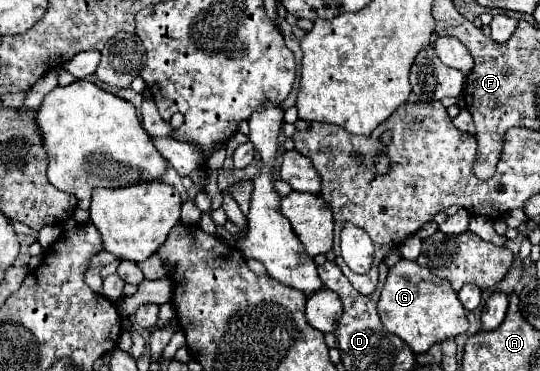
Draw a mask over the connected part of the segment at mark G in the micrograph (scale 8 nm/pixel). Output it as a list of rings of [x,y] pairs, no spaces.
[[[401,259],[389,269],[377,307],[383,327],[401,337],[415,353],[425,353],[433,343],[465,333],[469,327],[465,309],[449,281],[435,277],[429,269],[423,269],[415,261],[407,259]]]

